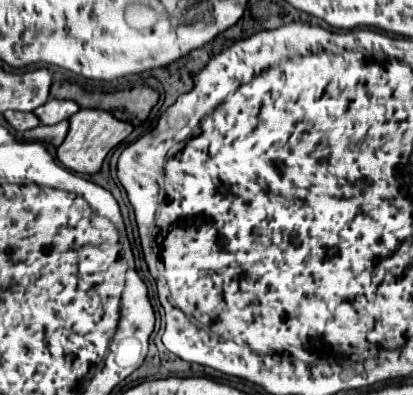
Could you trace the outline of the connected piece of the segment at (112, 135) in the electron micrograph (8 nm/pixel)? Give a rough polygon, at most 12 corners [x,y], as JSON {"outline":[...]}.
{"outline":[[78,110],[58,148],[72,172],[96,174],[132,134],[106,110]]}

